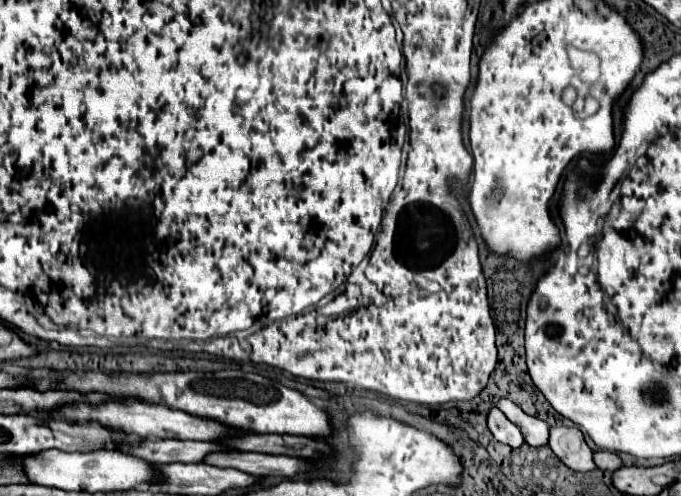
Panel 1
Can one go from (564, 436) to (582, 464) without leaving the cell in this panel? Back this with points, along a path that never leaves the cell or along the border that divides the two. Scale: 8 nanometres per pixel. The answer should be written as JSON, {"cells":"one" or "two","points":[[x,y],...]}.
{"cells":"one","points":[[568,452]]}

